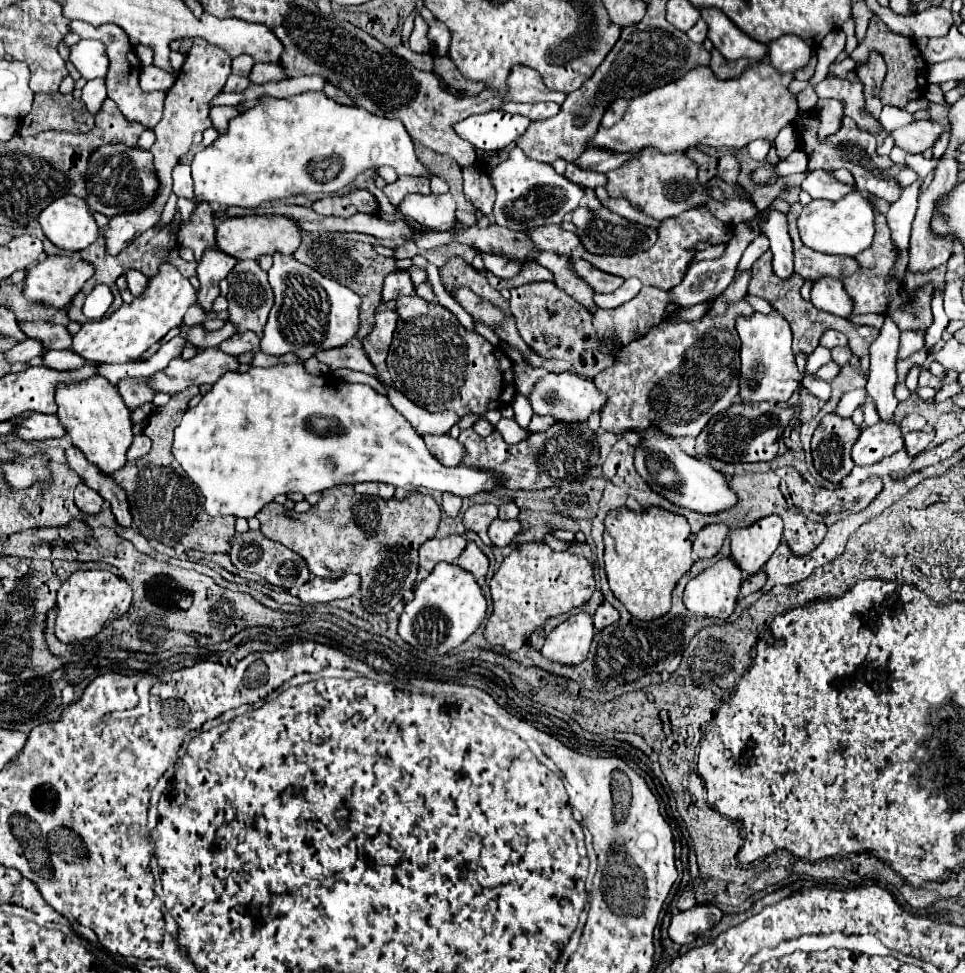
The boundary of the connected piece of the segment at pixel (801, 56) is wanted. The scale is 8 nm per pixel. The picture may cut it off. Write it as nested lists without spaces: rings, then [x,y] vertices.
[[[783,35],[767,45],[767,59],[769,63],[783,73],[795,73],[797,69],[805,67],[809,61],[811,49],[797,39],[797,35]]]

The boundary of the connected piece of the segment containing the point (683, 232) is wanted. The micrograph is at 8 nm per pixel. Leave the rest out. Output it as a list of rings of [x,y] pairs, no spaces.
[[[695,207],[689,209],[673,219],[665,219],[661,223],[661,227],[657,229],[659,239],[657,243],[637,255],[629,255],[629,257],[609,257],[609,255],[593,255],[589,251],[583,251],[583,259],[587,259],[591,265],[595,265],[601,271],[619,275],[619,277],[639,277],[643,281],[643,285],[653,285],[659,289],[671,289],[673,285],[679,285],[689,261],[693,259],[695,253],[695,243],[697,241],[709,241],[713,245],[717,243],[725,243],[733,237],[733,231],[729,231],[729,225],[725,227],[723,221],[719,221],[717,217],[713,217],[707,207]]]

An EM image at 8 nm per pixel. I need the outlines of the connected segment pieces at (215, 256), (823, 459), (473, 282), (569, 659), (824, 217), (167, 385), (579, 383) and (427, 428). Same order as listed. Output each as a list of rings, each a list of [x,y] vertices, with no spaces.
[[[217,247],[205,249],[205,253],[199,261],[199,267],[197,267],[197,277],[201,281],[201,291],[199,291],[197,303],[205,311],[211,311],[211,303],[219,295],[219,281],[229,275],[229,271],[235,267],[235,263],[237,263],[237,259],[217,251]]]
[[[827,413],[811,439],[811,453],[815,469],[829,481],[839,485],[853,469],[851,449],[861,427],[851,419]]]
[[[455,255],[451,257],[441,269],[441,281],[445,285],[447,291],[457,291],[457,287],[469,287],[473,289],[475,295],[481,295],[481,299],[489,299],[489,303],[497,305],[497,307],[505,307],[505,311],[509,311],[509,301],[501,297],[499,291],[495,291],[485,273],[483,271],[477,271],[475,267],[471,267],[463,257]]]
[[[575,613],[557,625],[545,639],[541,653],[557,663],[581,663],[593,641],[593,619],[589,613]]]
[[[853,191],[845,195],[845,199],[839,201],[811,201],[803,207],[803,213],[799,215],[799,233],[801,241],[821,253],[829,255],[859,255],[867,247],[871,247],[875,237],[875,207],[871,201],[871,195],[865,195],[861,191]]]
[[[217,347],[201,349],[193,359],[185,361],[181,357],[173,359],[167,369],[151,377],[151,387],[163,393],[179,393],[189,385],[215,383],[227,371],[239,369],[239,359],[219,351]]]
[[[571,371],[565,373],[549,373],[535,385],[533,395],[529,397],[531,407],[539,415],[553,415],[555,421],[587,421],[593,411],[599,411],[605,403],[605,395],[597,391],[591,379],[583,379]]]
[[[387,387],[387,395],[389,395],[389,401],[393,403],[393,407],[397,407],[397,411],[413,425],[413,429],[419,435],[427,435],[427,433],[443,435],[459,421],[459,417],[453,411],[429,413],[423,407],[417,407],[411,399],[407,399],[403,393],[399,393],[393,387]]]

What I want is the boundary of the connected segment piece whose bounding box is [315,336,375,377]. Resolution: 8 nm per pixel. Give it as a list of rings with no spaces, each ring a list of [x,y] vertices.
[[[355,336],[347,342],[343,347],[337,349],[329,349],[329,351],[317,351],[315,355],[321,363],[329,365],[331,371],[347,367],[347,369],[355,369],[355,371],[363,371],[367,375],[375,377],[375,367],[371,365],[369,357],[365,355],[359,339]]]

